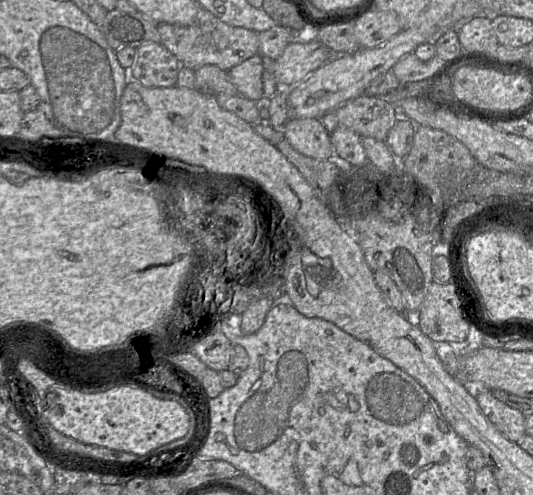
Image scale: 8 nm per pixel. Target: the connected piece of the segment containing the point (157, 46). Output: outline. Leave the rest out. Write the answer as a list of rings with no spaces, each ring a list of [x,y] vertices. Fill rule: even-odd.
[[[148,42],[136,48],[129,76],[146,87],[172,87],[180,67],[178,58],[161,43]]]

